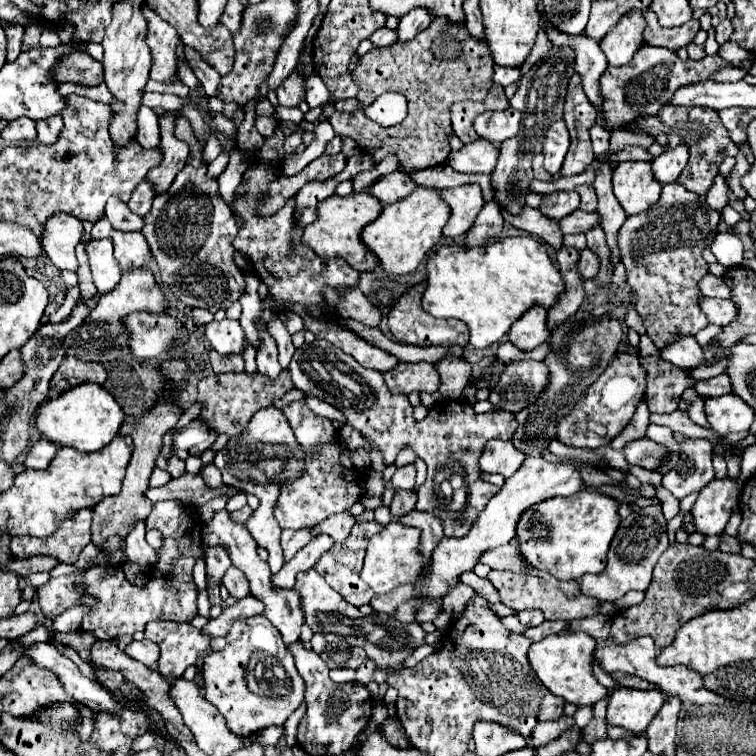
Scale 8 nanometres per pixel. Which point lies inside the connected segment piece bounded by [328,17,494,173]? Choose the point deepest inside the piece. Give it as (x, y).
(444, 63)

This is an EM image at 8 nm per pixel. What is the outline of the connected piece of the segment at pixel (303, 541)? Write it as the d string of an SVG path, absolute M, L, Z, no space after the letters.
M312 527L293 531L285 529L282 531L281 543L284 549L284 559L288 561L288 557L292 557L298 549L302 549L304 545L308 545L312 539L316 539L318 535L312 533Z

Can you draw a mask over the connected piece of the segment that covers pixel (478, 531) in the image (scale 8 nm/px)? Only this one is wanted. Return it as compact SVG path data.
M526 457L522 467L506 479L504 487L488 501L486 509L480 513L480 517L476 519L476 525L472 525L470 533L460 537L460 539L448 539L444 537L440 541L440 545L436 547L436 551L432 553L432 565L428 575L424 577L422 587L416 587L416 593L422 593L424 597L430 599L438 599L444 597L448 593L450 587L454 587L458 583L460 573L464 571L472 571L478 557L488 551L494 549L498 545L508 543L510 539L514 539L514 531L516 531L516 521L520 517L520 513L524 509L528 509L528 505L540 503L548 497L556 497L556 495L574 495L578 491L582 491L584 487L584 479L576 467L578 459L568 459L564 463L550 463L546 459L536 459L536 457Z

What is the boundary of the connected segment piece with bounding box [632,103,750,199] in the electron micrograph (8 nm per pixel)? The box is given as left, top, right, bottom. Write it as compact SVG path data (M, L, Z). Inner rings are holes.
M664 105L664 109L660 109L660 113L656 117L648 117L644 121L636 121L636 125L632 125L632 129L640 129L650 133L658 143L662 143L664 147L676 147L678 143L686 143L690 147L690 165L684 169L684 187L688 191L694 191L698 195L706 195L716 173L718 167L722 163L724 157L732 155L736 157L736 165L728 177L728 187L730 191L738 197L738 199L746 199L746 193L740 185L740 179L748 173L750 165L746 161L746 157L736 149L736 143L730 141L726 127L722 125L718 113L714 109L706 109L706 107L680 107L680 105Z

